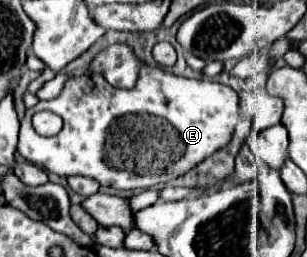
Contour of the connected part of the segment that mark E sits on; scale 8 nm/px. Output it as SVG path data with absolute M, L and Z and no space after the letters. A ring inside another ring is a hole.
M142 62L138 72L136 86L130 90L110 86L102 74L86 70L84 74L66 80L62 92L48 102L38 102L34 108L26 110L26 116L20 122L22 136L18 138L18 152L32 164L60 174L72 176L82 174L98 180L102 186L112 186L116 190L146 190L156 184L166 184L168 180L182 176L184 172L192 170L200 160L212 156L232 140L234 126L238 122L238 94L220 82L202 78L184 78L162 70L160 66L150 66ZM38 110L50 110L64 120L62 130L56 136L40 136L32 128L32 114ZM150 118L152 118L152 152L150 152ZM110 126L118 126L118 144L112 142L112 152L108 152L108 132Z

